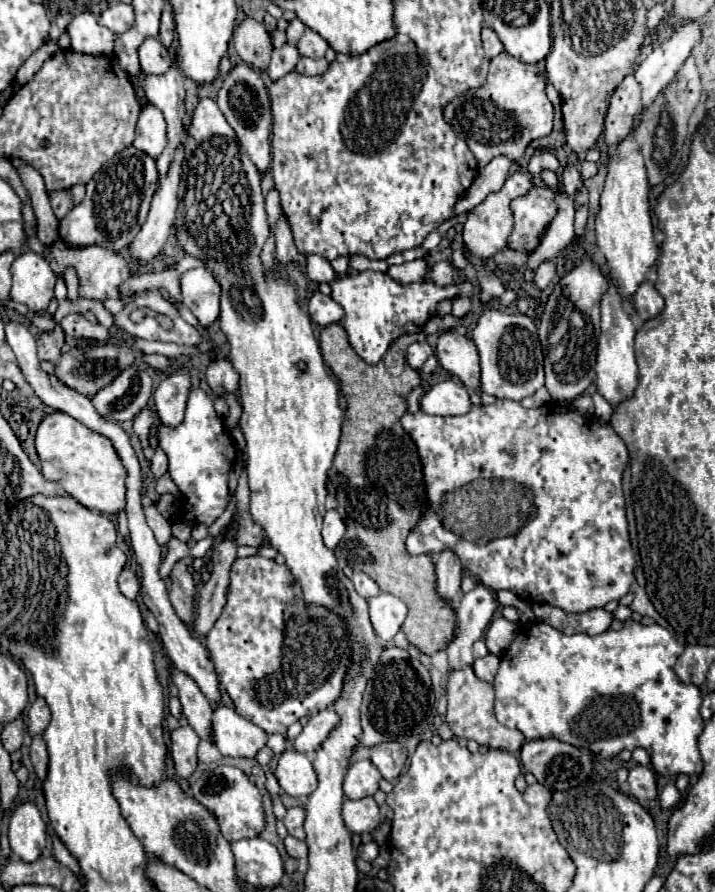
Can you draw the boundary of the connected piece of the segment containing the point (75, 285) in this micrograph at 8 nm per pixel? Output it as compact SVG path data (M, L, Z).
M69 268L69 272L65 272L65 282L67 282L67 298L69 300L77 300L79 298L79 280L77 280L77 272L73 272L73 268Z

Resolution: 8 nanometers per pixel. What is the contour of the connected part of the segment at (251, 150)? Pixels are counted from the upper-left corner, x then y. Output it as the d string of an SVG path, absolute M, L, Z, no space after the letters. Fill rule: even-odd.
M247 64L235 66L229 72L229 76L223 80L223 86L217 96L217 106L225 114L231 128L235 130L235 134L241 142L241 148L249 154L249 158L253 160L257 170L261 174L265 174L271 164L271 100L267 96L267 88L265 88L259 72L255 72Z

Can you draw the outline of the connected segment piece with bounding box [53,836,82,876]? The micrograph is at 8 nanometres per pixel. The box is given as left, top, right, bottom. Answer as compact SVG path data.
M53 836L53 856L61 864L67 866L75 875L82 874L77 861L57 836Z

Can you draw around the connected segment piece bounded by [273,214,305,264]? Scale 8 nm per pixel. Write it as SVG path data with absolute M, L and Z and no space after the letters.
M281 214L281 218L277 220L273 232L275 232L275 256L277 256L277 262L281 262L281 264L287 264L287 262L305 264L303 254L297 252L297 248L293 244L293 234L291 234L289 220L287 220L285 214Z

